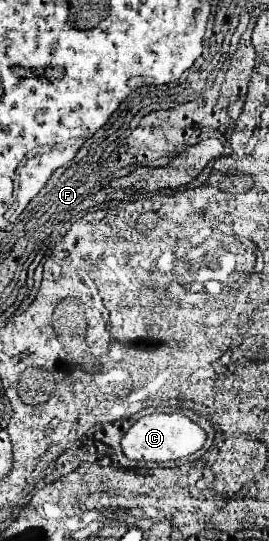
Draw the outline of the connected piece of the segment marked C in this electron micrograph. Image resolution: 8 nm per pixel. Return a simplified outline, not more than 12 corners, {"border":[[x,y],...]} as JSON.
{"border":[[181,413],[141,417],[121,439],[127,459],[177,461],[205,431]]}

